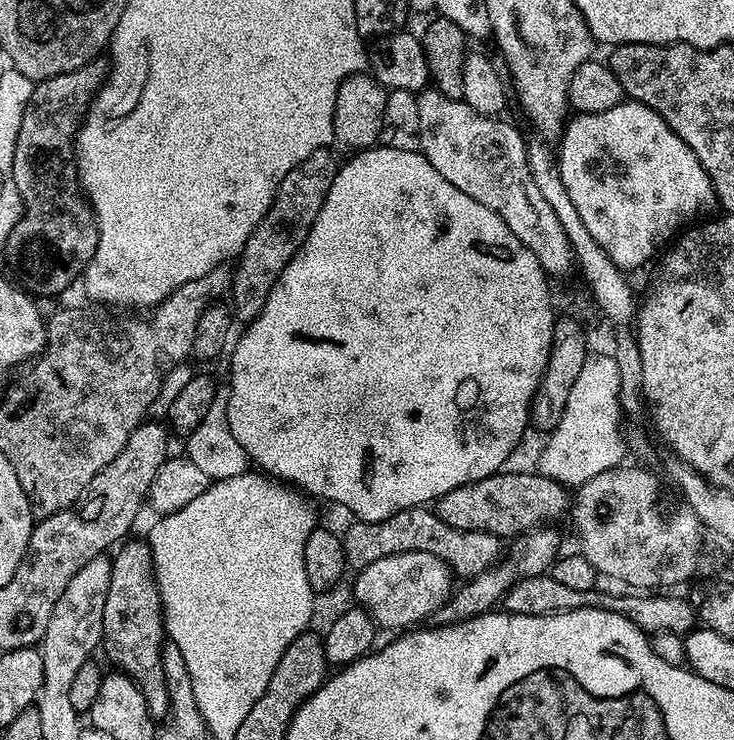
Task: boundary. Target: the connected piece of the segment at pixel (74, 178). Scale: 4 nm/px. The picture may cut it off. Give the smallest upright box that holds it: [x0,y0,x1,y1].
[6,58,110,298]

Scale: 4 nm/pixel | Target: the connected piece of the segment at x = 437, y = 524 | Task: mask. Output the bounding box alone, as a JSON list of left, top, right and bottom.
[343,507,502,578]

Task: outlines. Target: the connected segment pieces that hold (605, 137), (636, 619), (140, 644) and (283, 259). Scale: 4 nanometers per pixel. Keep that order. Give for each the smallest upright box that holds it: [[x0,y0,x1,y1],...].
[[558,102,713,270],[502,574,698,636],[102,539,169,722],[230,148,338,326]]

